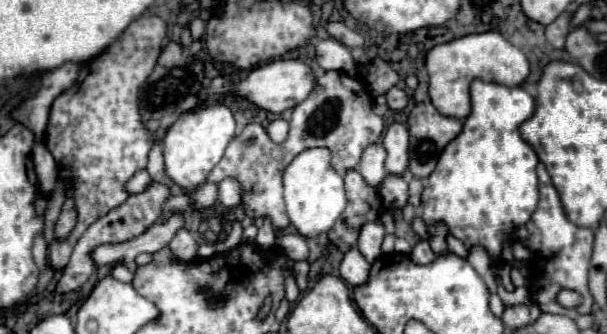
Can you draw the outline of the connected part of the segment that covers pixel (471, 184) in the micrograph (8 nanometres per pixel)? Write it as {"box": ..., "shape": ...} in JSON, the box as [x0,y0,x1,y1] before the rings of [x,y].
{"box":[421,80,539,258],"shape":[[[475,80],[471,84],[471,104],[473,108],[463,124],[463,132],[441,152],[437,168],[429,176],[421,200],[421,218],[429,228],[443,222],[449,232],[459,238],[469,250],[475,246],[483,246],[491,258],[499,258],[503,242],[513,242],[513,232],[531,220],[539,202],[535,172],[539,158],[519,134],[519,126],[521,122],[531,118],[535,102],[521,86],[507,88],[501,84]]]}

